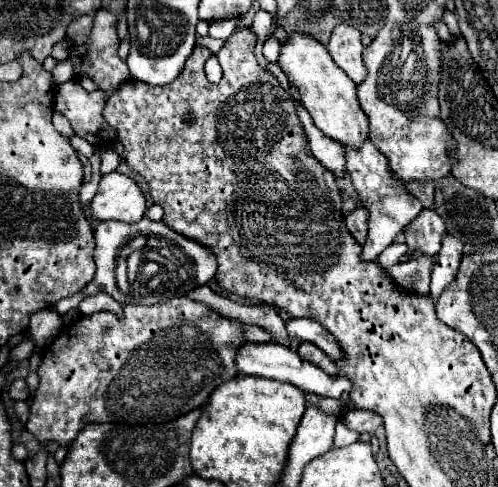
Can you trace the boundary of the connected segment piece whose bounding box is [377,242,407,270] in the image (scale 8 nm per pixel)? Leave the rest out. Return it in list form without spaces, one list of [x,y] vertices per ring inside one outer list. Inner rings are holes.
[[[393,242],[391,246],[387,246],[381,256],[377,258],[377,262],[383,262],[385,264],[385,270],[399,264],[403,258],[407,256],[407,246],[405,244],[399,244],[399,242]]]

